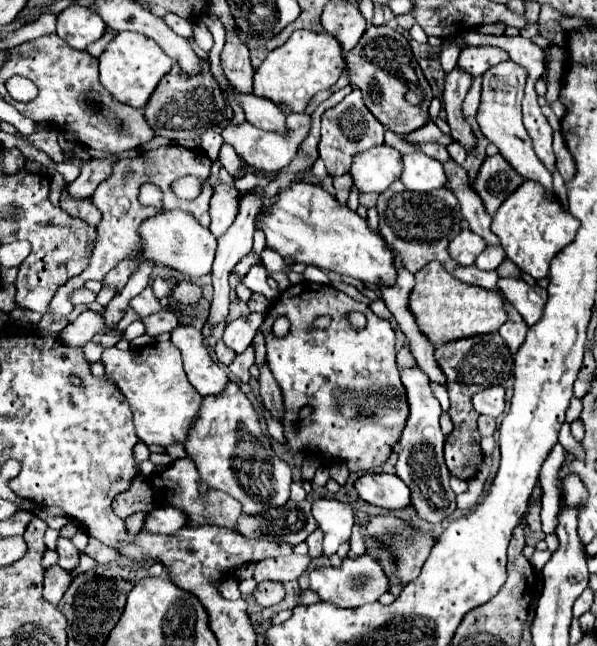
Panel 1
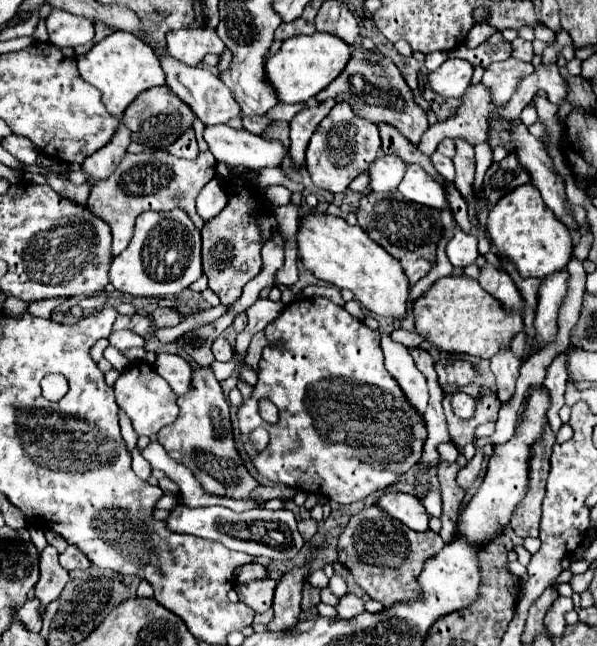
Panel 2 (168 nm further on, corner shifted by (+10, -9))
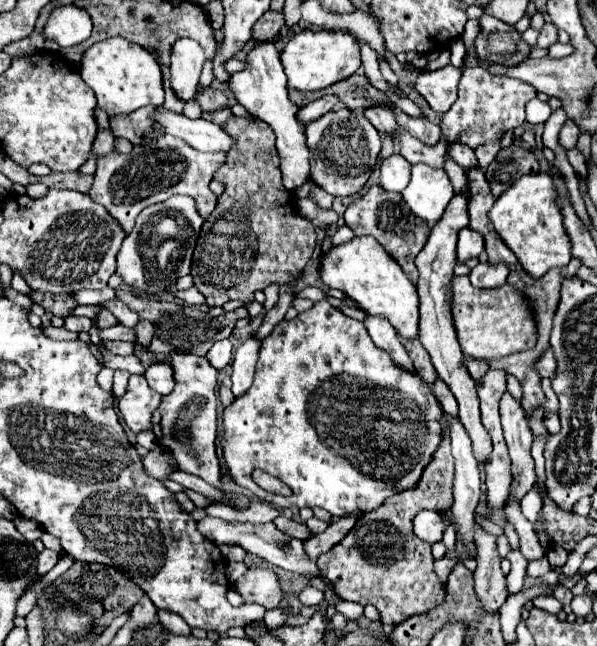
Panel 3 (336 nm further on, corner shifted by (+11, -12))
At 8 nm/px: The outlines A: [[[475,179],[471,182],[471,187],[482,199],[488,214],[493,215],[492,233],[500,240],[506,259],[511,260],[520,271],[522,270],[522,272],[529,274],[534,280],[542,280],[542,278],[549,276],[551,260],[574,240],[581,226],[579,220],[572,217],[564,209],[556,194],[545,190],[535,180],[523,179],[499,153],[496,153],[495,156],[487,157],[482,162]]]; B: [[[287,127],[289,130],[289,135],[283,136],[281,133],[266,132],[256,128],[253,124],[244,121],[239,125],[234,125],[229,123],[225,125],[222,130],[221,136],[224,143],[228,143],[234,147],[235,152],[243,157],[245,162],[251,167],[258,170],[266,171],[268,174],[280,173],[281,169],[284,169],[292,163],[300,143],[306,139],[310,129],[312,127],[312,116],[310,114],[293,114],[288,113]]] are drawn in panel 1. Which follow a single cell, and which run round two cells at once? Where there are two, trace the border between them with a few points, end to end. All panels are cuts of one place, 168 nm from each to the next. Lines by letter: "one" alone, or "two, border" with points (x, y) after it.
A: two, border (525, 179), (497, 208), (493, 215)
B: one

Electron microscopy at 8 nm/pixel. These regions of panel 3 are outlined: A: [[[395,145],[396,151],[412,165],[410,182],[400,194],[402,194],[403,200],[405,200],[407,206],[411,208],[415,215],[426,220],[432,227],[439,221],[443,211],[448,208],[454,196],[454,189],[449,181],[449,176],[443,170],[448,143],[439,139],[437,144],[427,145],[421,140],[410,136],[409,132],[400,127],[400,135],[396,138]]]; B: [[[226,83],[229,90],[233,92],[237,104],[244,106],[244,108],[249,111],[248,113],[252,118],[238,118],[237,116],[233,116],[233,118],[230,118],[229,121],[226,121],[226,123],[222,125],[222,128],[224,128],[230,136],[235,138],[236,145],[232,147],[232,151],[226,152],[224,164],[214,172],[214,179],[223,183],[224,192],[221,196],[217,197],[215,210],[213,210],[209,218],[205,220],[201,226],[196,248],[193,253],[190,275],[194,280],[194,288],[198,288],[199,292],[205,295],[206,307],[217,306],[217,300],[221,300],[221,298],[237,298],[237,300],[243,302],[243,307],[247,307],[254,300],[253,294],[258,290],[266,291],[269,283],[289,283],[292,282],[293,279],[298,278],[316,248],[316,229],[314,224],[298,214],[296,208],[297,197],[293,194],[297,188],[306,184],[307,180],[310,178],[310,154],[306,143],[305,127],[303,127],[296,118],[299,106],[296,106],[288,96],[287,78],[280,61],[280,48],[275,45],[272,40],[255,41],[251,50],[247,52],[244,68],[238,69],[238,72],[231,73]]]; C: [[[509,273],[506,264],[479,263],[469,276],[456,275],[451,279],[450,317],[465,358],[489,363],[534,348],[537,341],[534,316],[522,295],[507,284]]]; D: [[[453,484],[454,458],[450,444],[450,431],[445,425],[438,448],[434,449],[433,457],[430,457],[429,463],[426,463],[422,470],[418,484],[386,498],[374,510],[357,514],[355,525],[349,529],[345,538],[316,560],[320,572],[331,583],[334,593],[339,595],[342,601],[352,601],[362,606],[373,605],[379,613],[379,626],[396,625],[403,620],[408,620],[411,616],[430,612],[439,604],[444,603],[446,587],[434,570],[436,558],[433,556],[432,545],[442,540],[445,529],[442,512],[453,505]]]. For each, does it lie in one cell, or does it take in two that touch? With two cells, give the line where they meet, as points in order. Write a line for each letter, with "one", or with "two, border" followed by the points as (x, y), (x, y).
A: two, border (412, 165), (414, 163), (426, 163), (430, 167), (442, 169)
B: two, border (252, 118), (264, 121), (274, 132), (275, 147), (280, 157), (281, 182), (292, 192)
C: two, border (468, 276), (470, 283), (479, 288), (493, 288), (506, 284)
D: two, border (441, 512), (439, 510), (423, 508), (411, 521), (412, 530), (431, 545)

